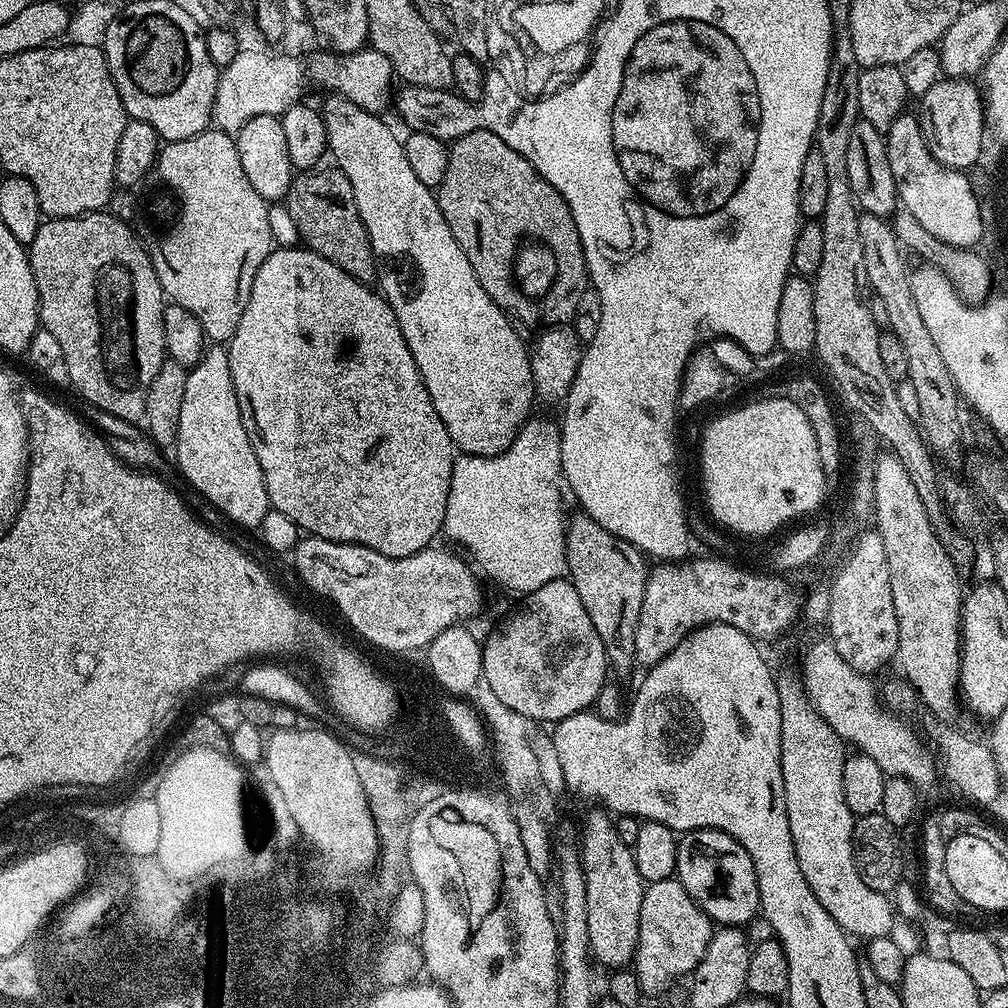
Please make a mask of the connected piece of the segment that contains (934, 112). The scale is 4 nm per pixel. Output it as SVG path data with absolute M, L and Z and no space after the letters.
M940 78L919 97L918 115L920 128L924 131L924 141L928 143L930 154L934 154L934 158L938 158L942 166L969 170L968 168L980 164L986 125L981 89L977 85L975 88L972 84L975 83L968 78L963 80Z

